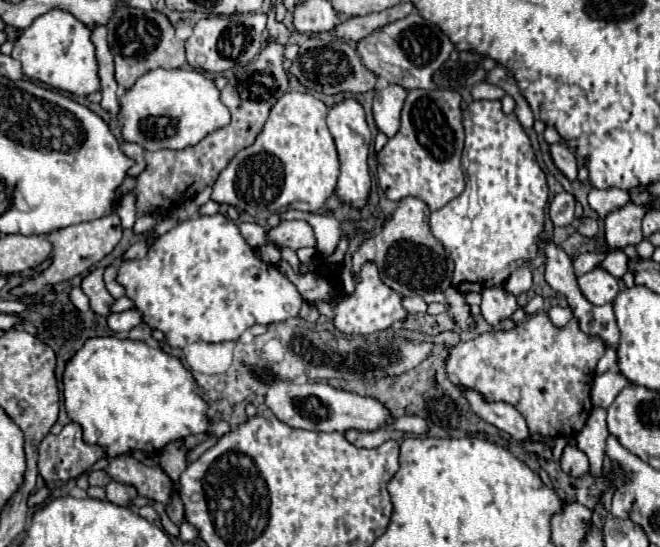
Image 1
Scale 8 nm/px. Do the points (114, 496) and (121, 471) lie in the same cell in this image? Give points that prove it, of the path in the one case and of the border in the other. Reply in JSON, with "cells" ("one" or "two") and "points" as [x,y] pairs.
{"cells":"two","points":[[111,481],[116,481],[120,484],[125,484],[126,486],[133,486],[137,490],[137,495]]}

